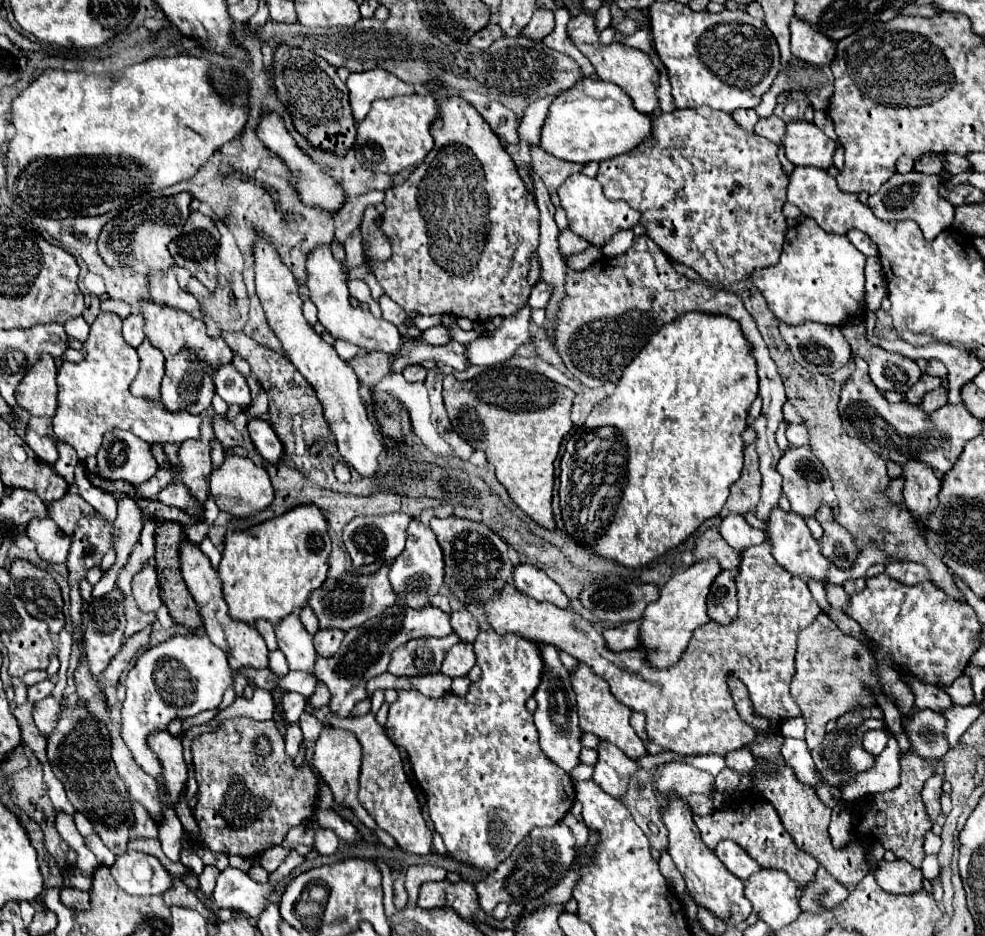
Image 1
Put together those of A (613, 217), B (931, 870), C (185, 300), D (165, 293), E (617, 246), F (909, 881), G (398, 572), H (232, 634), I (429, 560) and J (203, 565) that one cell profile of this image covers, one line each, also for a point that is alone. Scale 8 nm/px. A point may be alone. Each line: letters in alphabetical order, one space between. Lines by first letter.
A
B
C D
E
F
G I
H J

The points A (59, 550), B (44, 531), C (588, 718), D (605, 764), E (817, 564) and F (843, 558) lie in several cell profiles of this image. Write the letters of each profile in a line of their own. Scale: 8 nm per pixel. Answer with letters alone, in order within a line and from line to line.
A B
C
D
E
F

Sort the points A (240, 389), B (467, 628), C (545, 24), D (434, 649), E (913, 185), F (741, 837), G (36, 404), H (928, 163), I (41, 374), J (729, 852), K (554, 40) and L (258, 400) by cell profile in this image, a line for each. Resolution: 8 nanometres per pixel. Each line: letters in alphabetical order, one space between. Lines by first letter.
A
B
C
D
E
F
G I
H
J
K
L

